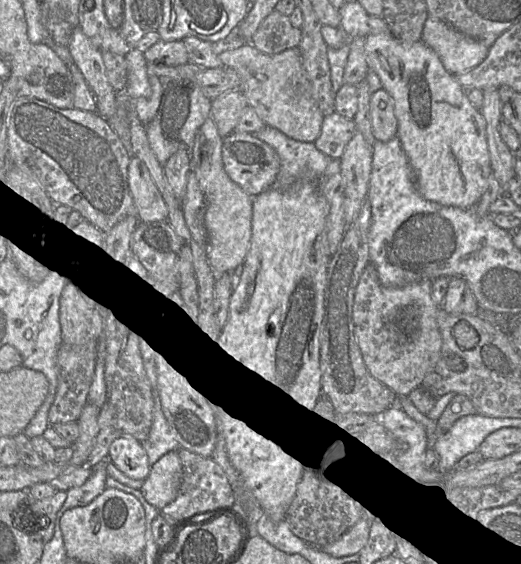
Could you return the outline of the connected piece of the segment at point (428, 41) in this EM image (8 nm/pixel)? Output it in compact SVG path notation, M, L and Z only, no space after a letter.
M432 16L426 19L422 41L436 52L444 68L455 76L476 68L489 51L483 43Z

